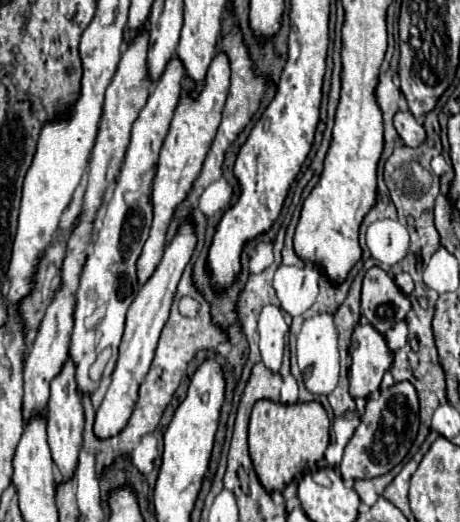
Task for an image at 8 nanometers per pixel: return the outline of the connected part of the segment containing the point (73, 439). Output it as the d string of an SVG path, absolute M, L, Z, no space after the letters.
M69 357L63 365L63 371L51 381L51 397L47 405L47 435L49 435L49 447L55 465L59 467L63 479L73 477L77 469L77 457L83 441L83 405L81 405L81 393L75 383L75 363Z

